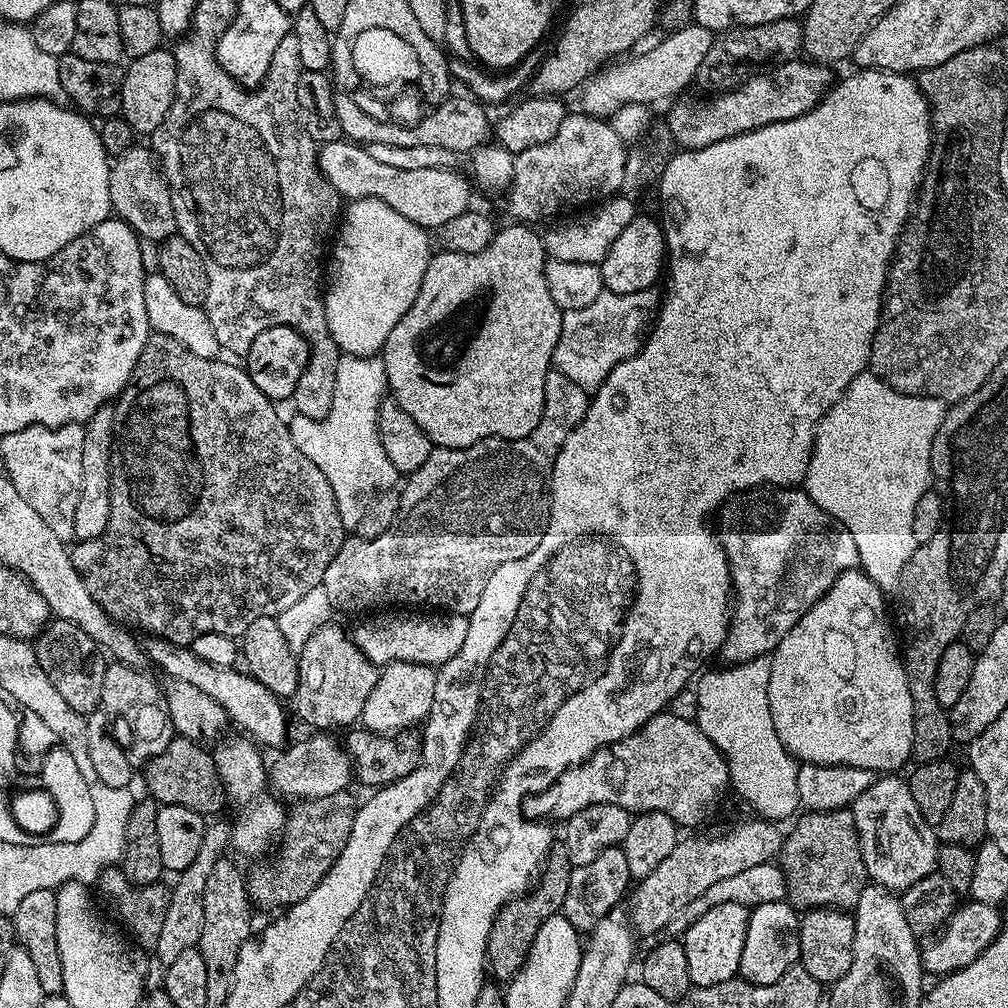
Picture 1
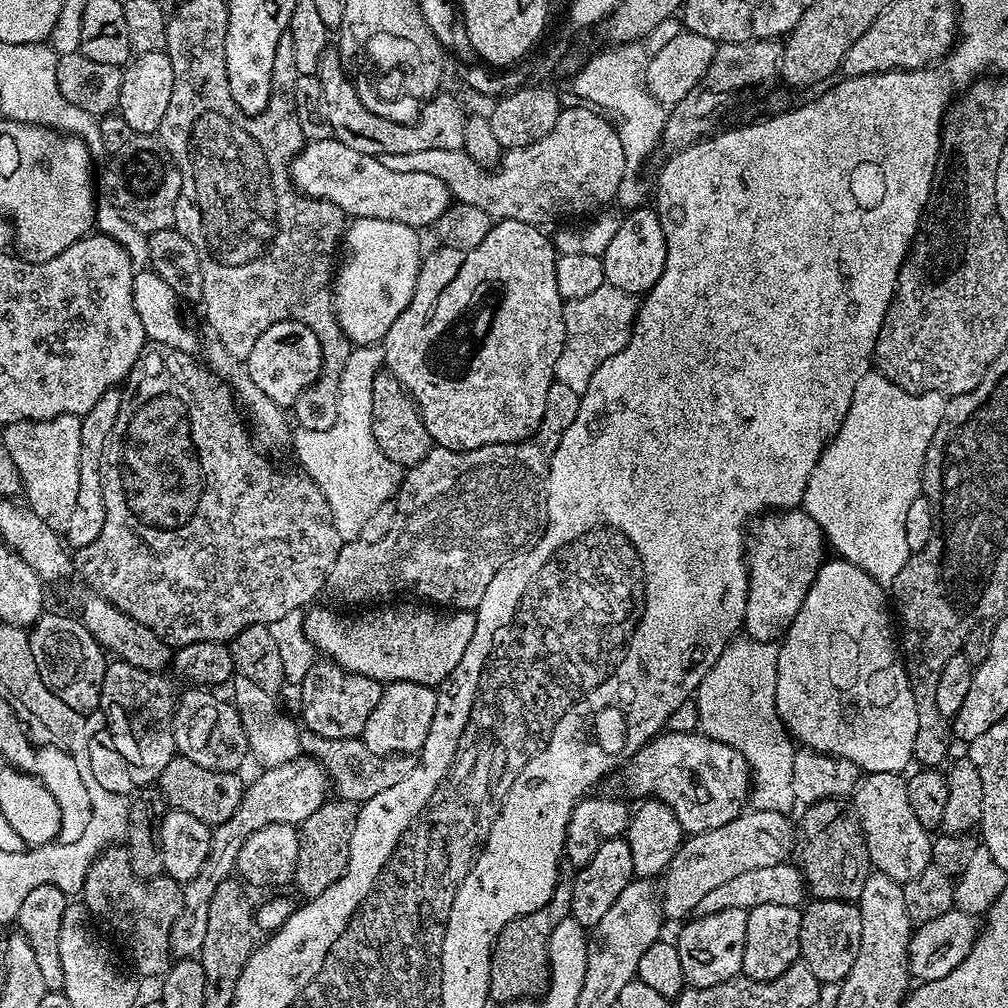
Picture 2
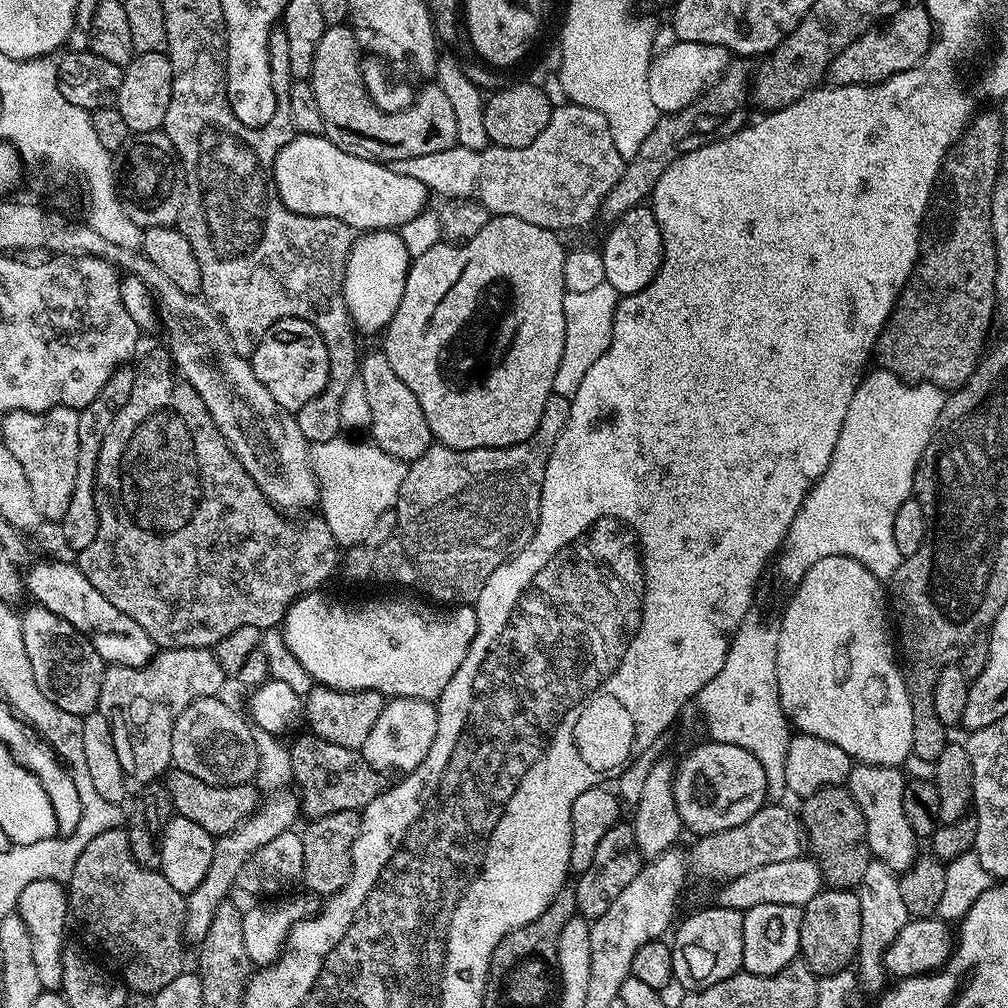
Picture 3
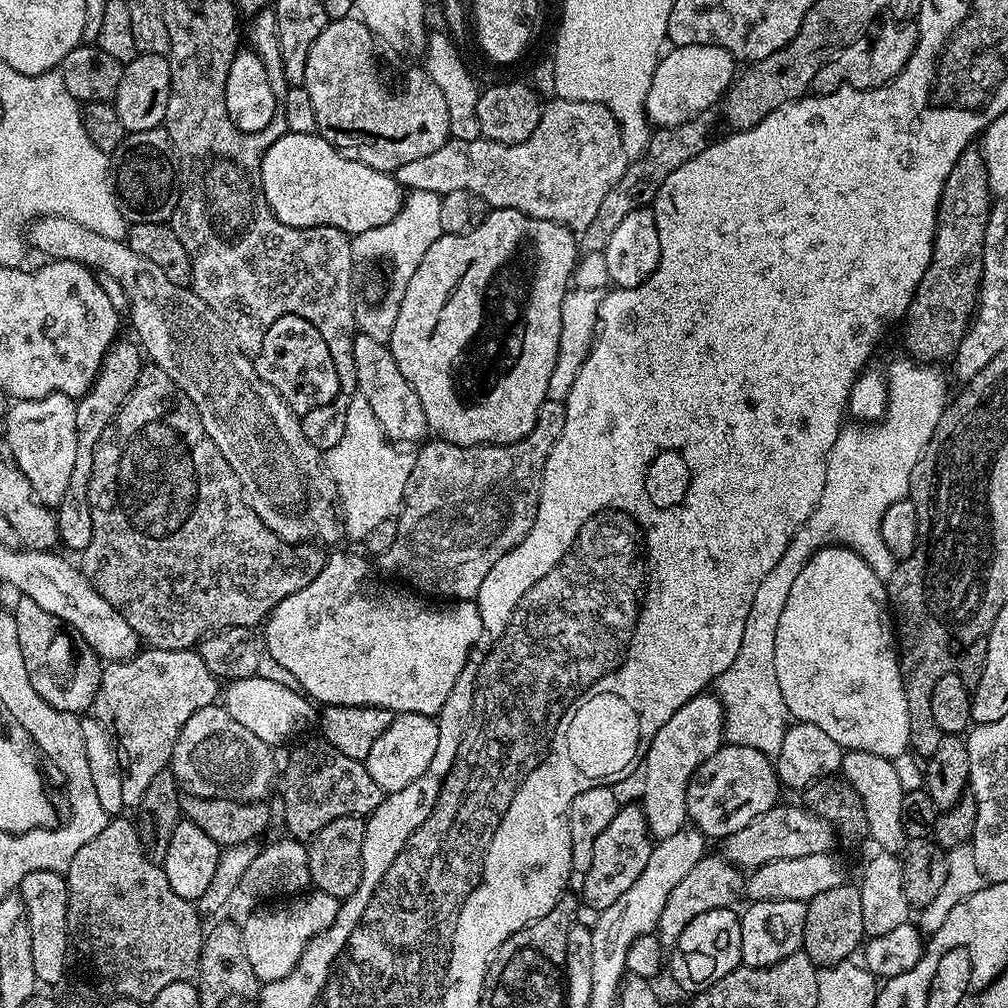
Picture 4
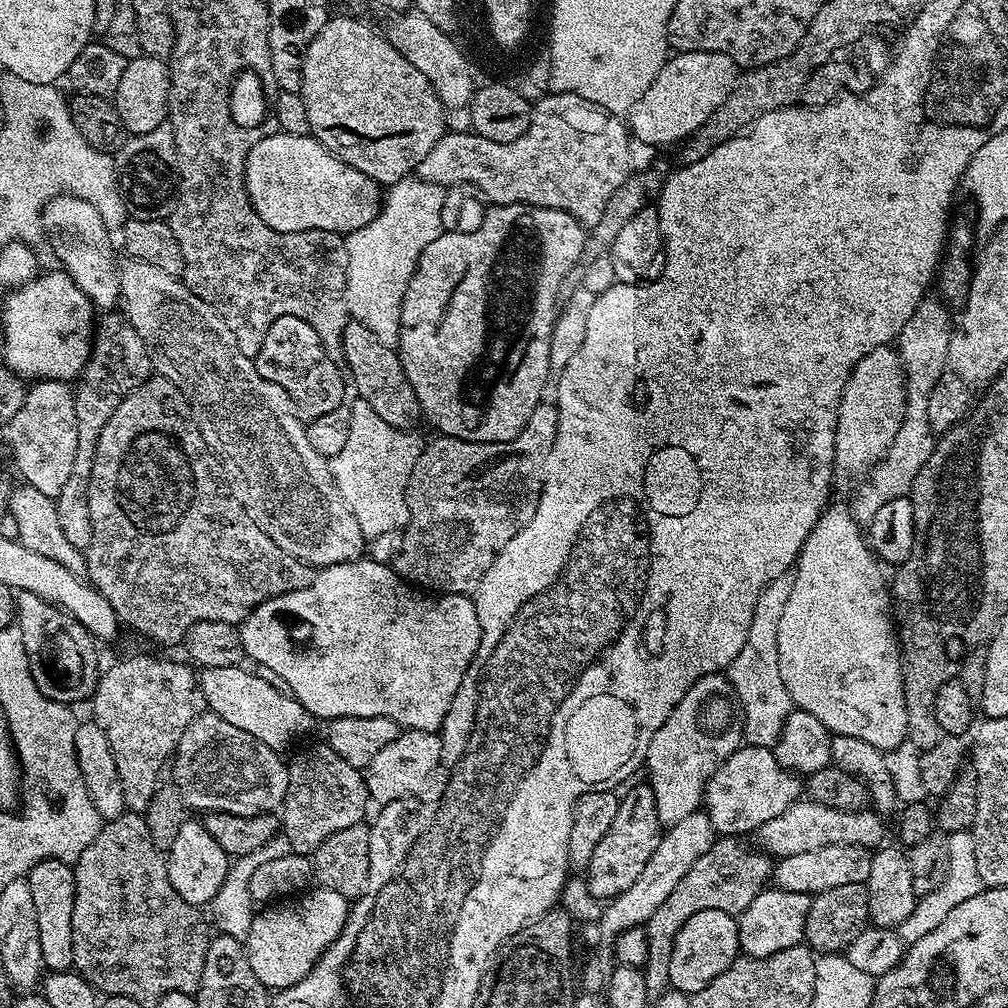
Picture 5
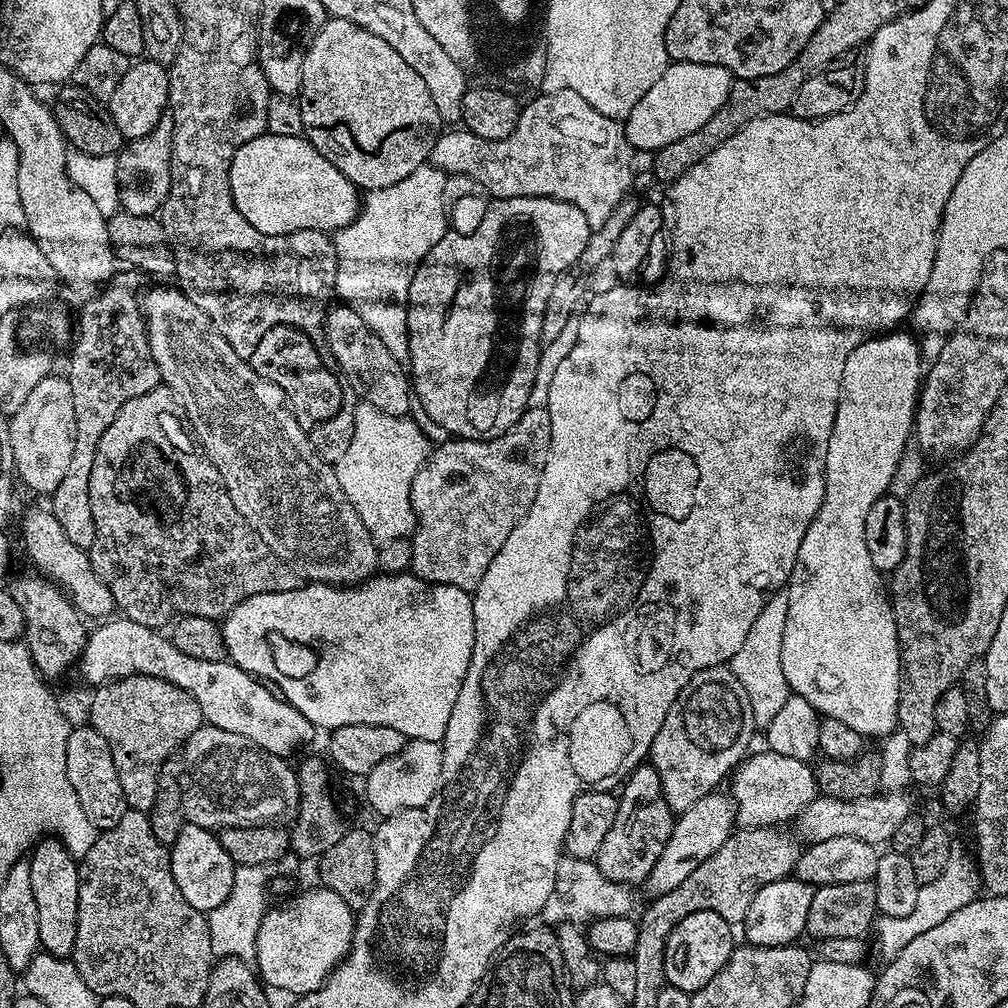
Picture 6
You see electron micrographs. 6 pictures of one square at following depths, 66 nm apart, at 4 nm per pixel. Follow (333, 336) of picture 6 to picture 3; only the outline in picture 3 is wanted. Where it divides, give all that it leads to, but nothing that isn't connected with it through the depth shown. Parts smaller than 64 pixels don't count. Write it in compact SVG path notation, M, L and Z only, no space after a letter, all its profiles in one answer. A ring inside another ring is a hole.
M382 350L363 353L358 364L358 383L366 390L366 406L370 406L372 423L370 439L383 452L405 462L422 458L426 450L433 444L432 431L426 426L426 418L422 414L422 405L418 398L398 374L394 374L394 366L390 366L390 358Z

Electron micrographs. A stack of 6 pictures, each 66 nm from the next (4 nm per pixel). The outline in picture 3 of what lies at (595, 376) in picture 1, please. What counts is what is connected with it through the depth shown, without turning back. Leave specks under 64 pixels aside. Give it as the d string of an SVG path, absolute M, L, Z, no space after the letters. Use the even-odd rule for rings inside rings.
M607 284L579 294L565 291L562 314L566 318L566 346L562 346L562 362L558 362L558 374L554 374L553 393L571 398L582 378L586 378L586 370L590 370L590 366L594 366L594 362L606 354L612 341L617 303L618 293Z

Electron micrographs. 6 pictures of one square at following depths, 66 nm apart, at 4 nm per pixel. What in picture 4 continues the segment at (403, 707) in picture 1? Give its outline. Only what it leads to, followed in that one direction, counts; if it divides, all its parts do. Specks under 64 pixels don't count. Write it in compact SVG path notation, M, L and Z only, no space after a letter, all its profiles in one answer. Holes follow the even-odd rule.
M401 712L393 715L378 742L370 746L370 754L362 761L363 771L370 774L381 793L404 792L437 759L440 725L431 716Z

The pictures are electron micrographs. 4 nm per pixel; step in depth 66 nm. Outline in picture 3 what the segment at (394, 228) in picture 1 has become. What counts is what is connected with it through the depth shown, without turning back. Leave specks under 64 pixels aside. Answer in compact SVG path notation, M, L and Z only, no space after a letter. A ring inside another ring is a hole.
M368 230L353 239L344 271L344 301L357 333L380 334L387 328L390 318L394 318L394 310L398 310L398 302L402 302L402 290L406 290L409 263L410 255L399 231Z

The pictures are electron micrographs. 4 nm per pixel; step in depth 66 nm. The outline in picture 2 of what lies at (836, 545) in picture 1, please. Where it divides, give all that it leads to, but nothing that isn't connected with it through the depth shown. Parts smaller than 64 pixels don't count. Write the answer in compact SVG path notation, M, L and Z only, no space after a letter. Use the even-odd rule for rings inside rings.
M772 510L767 514L761 514L751 521L750 527L746 532L746 563L748 566L748 597L746 598L746 614L744 615L743 631L751 636L753 640L767 640L776 642L787 632L788 627L794 622L794 618L802 602L806 598L806 594L810 590L810 586L816 581L816 575L821 564L825 563L824 548L826 552L826 541L824 531L818 526L818 522L814 522L814 518L810 518L803 510Z

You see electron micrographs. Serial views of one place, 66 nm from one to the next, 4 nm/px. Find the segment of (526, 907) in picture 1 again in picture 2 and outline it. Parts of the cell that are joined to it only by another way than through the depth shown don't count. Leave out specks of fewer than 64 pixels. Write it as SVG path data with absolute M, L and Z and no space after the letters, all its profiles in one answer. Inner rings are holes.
M561 875L556 882L556 889L550 902L542 910L534 910L534 914L519 916L510 921L500 931L492 947L490 958L490 974L488 975L488 995L500 1006L507 1006L515 1000L536 998L548 987L548 942L554 926L572 914L570 898L572 897L572 876Z

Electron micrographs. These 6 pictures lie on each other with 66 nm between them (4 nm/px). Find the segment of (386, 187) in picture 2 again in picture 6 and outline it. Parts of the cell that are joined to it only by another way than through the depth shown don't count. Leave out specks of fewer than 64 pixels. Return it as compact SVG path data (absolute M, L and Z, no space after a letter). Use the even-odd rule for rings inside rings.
M262 135L246 142L234 154L230 168L230 190L234 204L246 222L262 234L285 236L302 230L319 230L329 234L346 227L361 209L362 196L355 184L352 184L339 170L307 139L298 136Z

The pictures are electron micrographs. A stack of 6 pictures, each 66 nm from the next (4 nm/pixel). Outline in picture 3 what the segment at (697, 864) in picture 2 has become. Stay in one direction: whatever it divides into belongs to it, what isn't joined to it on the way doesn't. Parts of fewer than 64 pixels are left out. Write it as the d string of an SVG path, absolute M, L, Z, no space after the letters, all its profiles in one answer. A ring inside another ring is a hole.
M772 802L758 810L754 818L742 822L742 826L734 826L730 830L722 830L718 834L701 836L695 842L692 852L690 851L690 872L691 875L701 876L704 880L720 880L727 882L738 878L738 874L747 874L757 866L767 866L769 862L790 862L801 859L803 850L806 848L806 833L804 825L800 823L799 815L788 808L783 808L780 802Z

